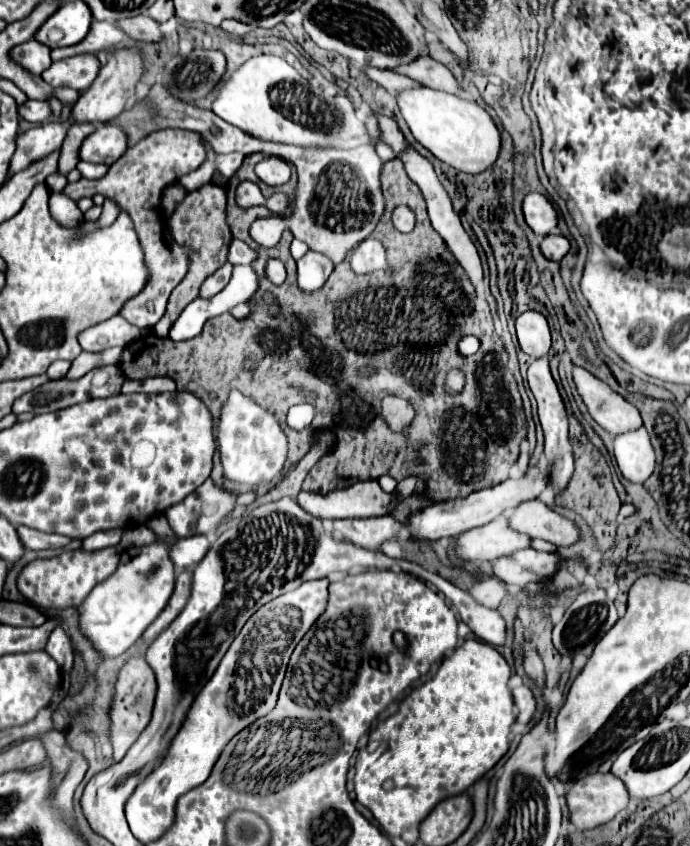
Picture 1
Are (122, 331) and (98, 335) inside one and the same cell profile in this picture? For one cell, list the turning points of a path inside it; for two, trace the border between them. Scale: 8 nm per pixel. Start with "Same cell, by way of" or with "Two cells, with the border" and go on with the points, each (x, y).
Same cell, by way of (110, 329)

